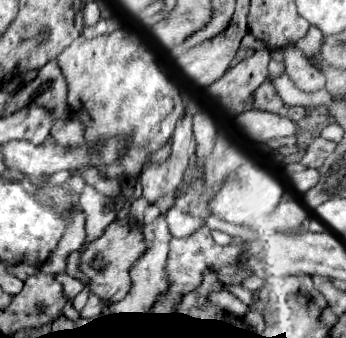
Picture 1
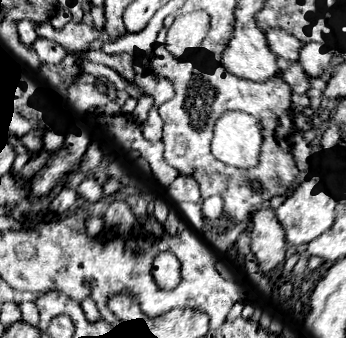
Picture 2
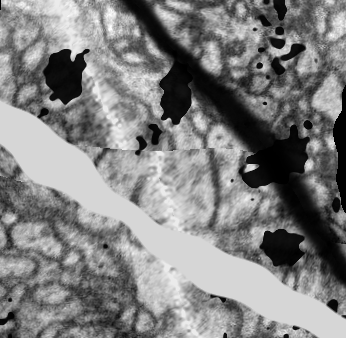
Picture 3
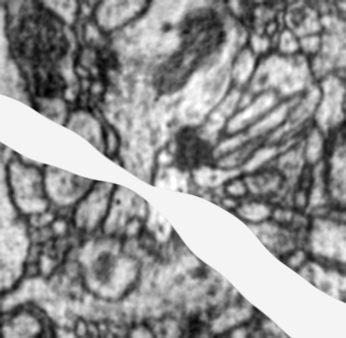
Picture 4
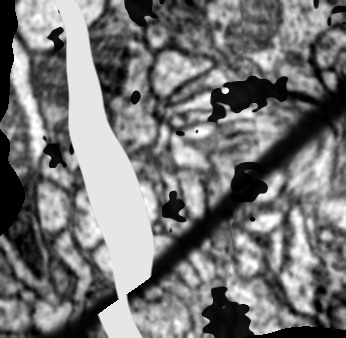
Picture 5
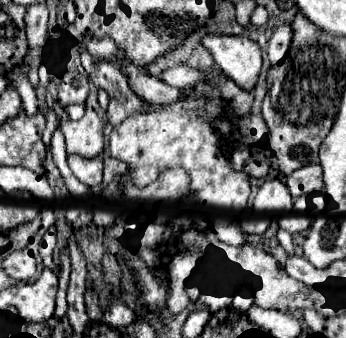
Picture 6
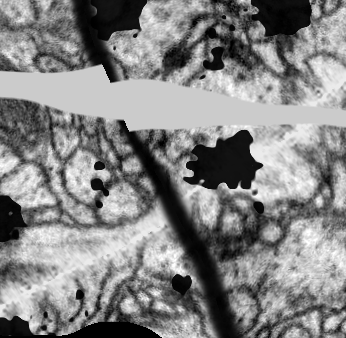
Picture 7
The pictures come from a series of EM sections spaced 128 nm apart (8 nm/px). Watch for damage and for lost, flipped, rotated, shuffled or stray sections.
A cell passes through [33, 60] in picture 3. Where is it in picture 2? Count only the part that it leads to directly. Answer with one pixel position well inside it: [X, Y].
[315, 58]

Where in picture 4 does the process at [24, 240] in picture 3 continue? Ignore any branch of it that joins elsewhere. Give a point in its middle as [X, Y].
[25, 180]

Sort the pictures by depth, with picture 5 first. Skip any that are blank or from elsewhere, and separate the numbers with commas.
5, 6, 4, 2, 7, 1, 3

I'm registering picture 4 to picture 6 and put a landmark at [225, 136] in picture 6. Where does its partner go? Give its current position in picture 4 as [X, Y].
[130, 73]

